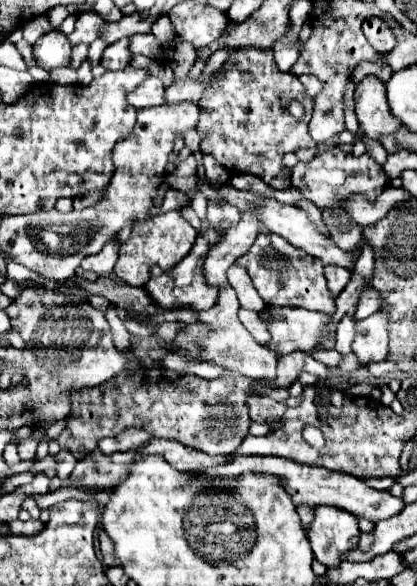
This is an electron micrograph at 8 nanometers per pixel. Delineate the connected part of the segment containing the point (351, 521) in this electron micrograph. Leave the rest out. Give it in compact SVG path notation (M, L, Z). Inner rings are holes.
M316 506L314 520L308 526L308 538L316 560L334 568L340 564L340 556L360 540L358 518L336 506Z

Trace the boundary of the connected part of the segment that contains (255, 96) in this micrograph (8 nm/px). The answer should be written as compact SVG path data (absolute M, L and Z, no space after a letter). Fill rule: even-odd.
M248 46L241 49L233 50L228 56L228 60L224 62L226 68L234 68L236 64L241 64L247 67L249 64L255 64L258 66L265 64L272 64L276 67L276 80L274 84L268 84L268 82L258 82L252 84L252 82L246 82L246 80L238 79L238 82L232 80L232 84L228 80L214 80L202 94L200 102L198 102L198 108L200 108L200 118L198 118L198 134L200 134L200 150L204 154L210 154L214 156L226 170L230 170L230 174L254 174L258 178L262 178L268 186L276 188L276 190L286 190L290 186L290 176L284 174L284 168L282 168L282 156L288 154L288 152L296 152L300 148L314 148L316 142L310 138L308 134L308 120L310 120L310 114L312 114L312 108L314 108L314 100L308 98L304 94L304 86L300 84L300 80L294 76L294 74L288 74L288 72L280 72L274 61L273 50L271 48L259 48ZM292 100L298 100L298 102L306 102L306 110L304 110L304 118L298 120L294 116L288 114L288 104ZM258 156L264 156L264 160L260 162Z

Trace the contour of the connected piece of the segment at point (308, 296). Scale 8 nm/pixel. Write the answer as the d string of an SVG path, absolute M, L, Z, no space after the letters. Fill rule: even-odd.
M262 232L252 244L252 248L238 260L238 264L250 272L254 288L270 306L292 306L292 308L302 306L306 310L318 310L330 316L336 312L334 296L330 294L324 278L322 262L306 256L306 252L290 246L276 234Z

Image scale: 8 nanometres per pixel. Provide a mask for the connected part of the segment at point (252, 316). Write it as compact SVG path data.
M240 308L238 311L238 317L257 343L262 346L268 345L271 340L271 336L266 325L264 325L264 323L260 320L256 312Z

